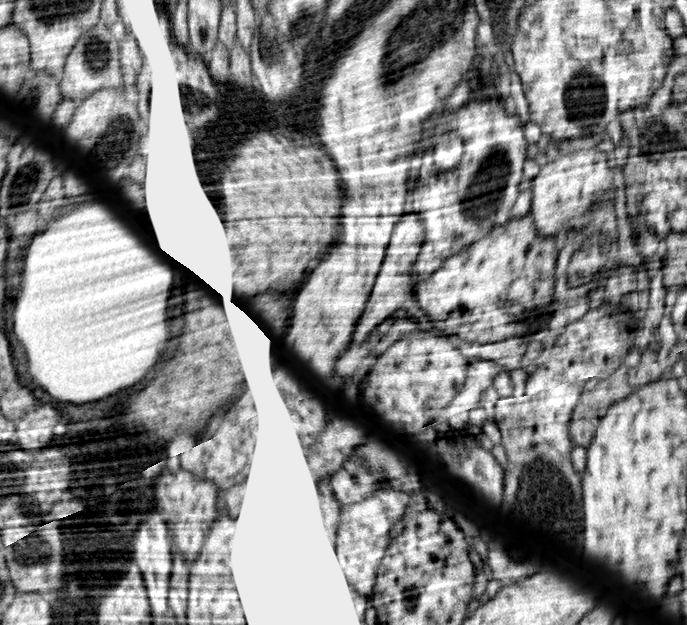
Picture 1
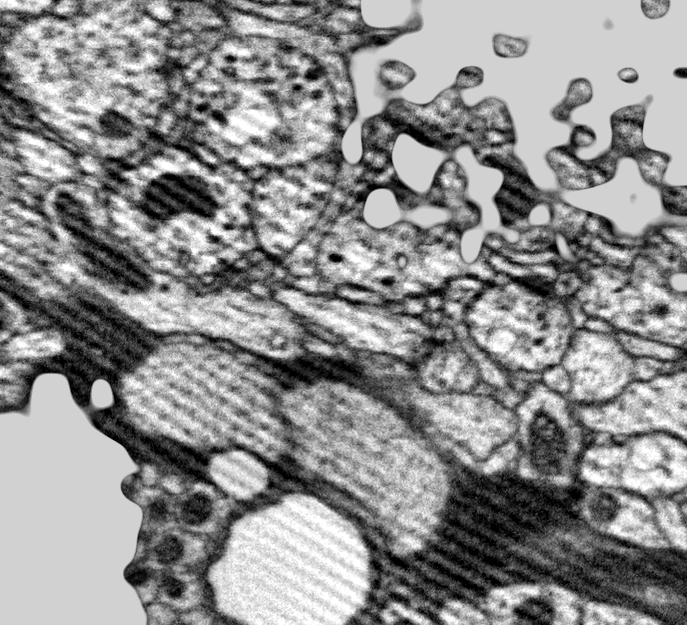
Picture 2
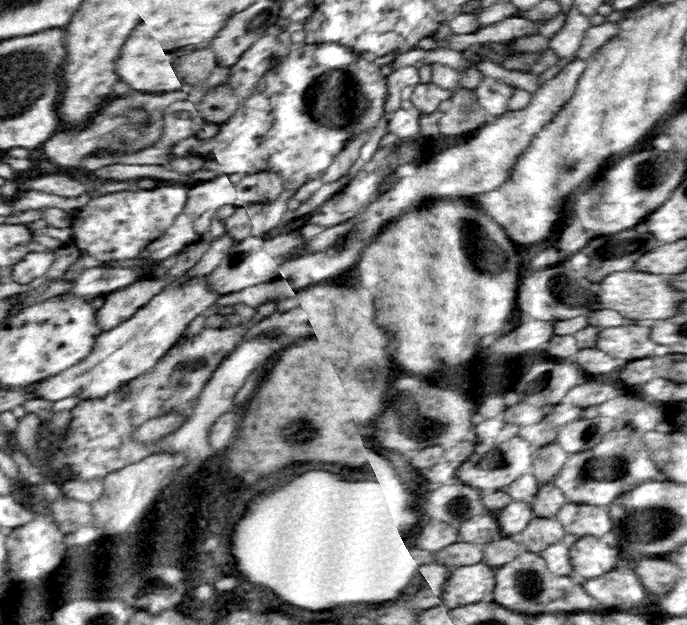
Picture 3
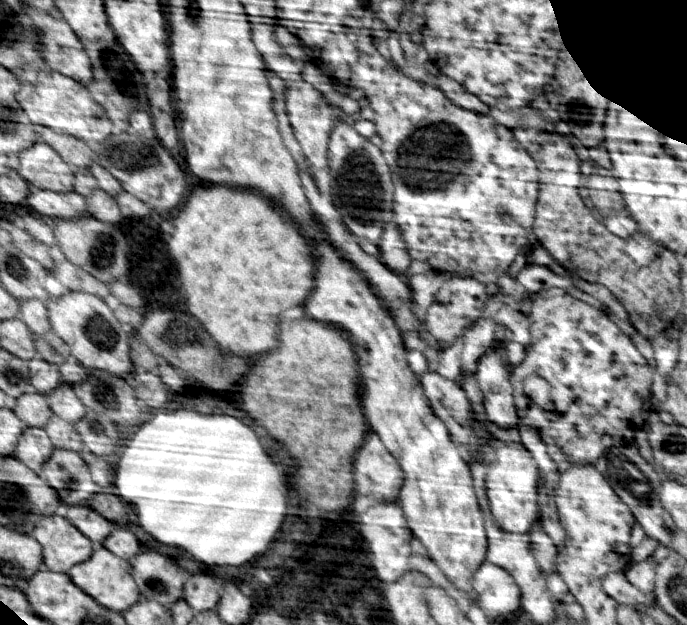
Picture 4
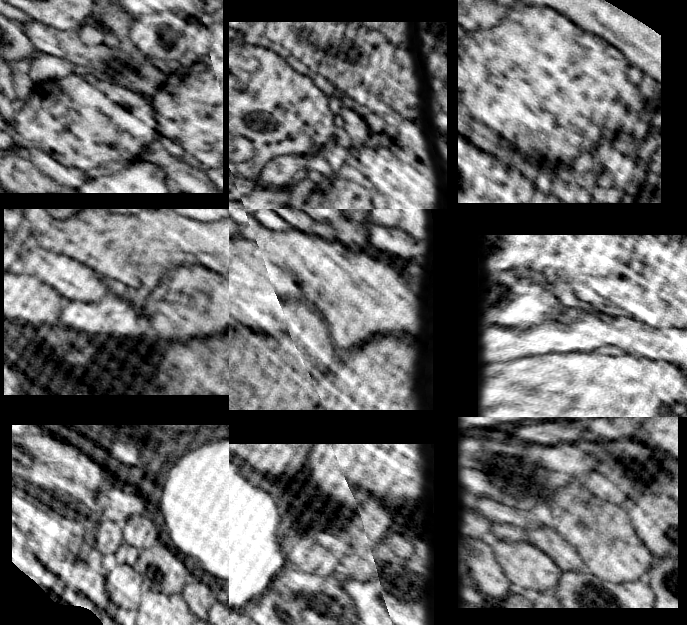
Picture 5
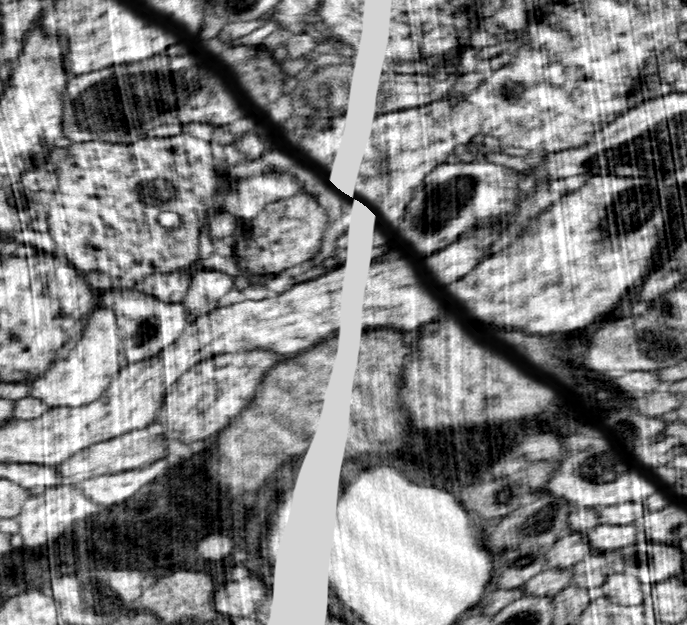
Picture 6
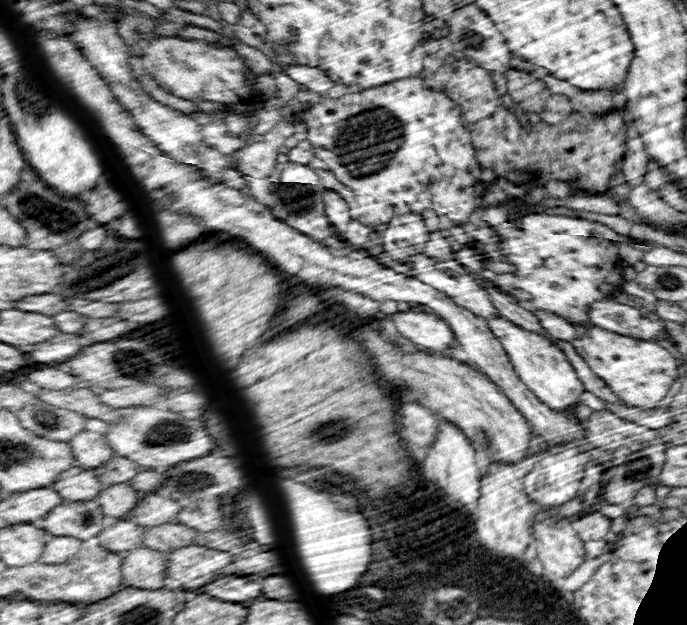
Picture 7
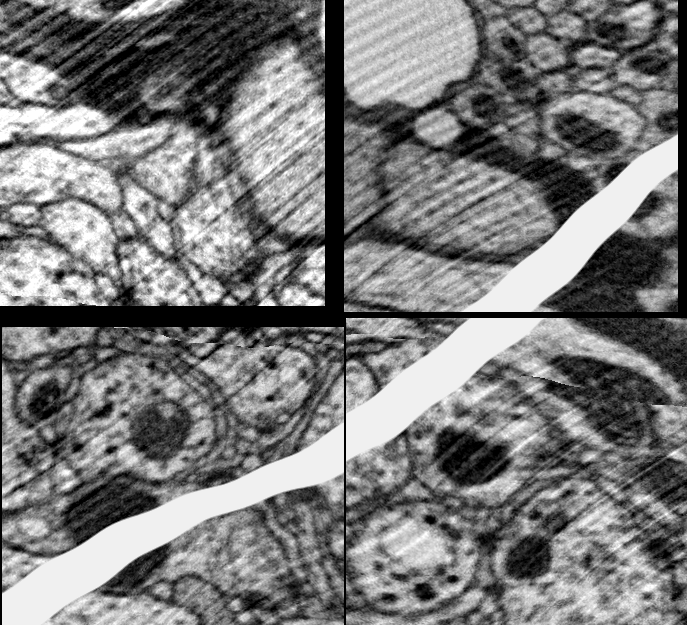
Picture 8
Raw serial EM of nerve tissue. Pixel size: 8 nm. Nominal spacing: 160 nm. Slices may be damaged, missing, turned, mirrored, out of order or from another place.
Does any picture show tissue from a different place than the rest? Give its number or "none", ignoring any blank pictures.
none

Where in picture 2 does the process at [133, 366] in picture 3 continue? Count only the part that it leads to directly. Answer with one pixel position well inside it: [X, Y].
[597, 371]

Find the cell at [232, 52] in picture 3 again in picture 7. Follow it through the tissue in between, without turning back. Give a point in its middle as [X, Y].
[469, 31]

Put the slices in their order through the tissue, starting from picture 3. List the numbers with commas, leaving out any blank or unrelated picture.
3, 7, 4, 5, 6, 1, 8, 2

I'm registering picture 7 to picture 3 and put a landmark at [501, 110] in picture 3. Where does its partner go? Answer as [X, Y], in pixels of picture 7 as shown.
[206, 129]

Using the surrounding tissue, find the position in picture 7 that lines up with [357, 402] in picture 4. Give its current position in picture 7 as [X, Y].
[352, 388]

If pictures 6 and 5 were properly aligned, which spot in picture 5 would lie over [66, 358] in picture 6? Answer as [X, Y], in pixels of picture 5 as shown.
[108, 179]

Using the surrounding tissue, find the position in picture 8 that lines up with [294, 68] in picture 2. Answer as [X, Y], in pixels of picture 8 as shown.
[375, 589]

